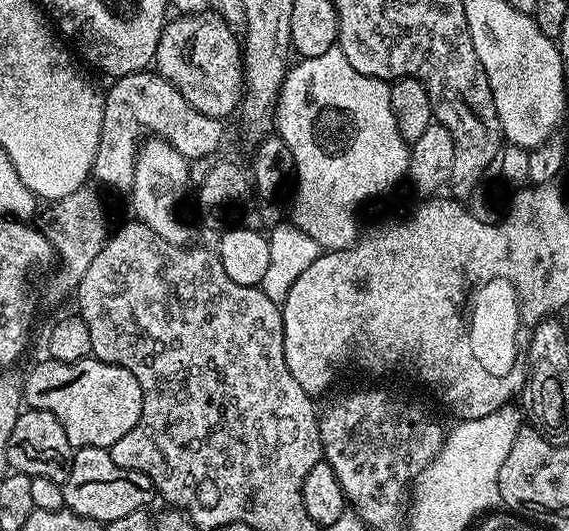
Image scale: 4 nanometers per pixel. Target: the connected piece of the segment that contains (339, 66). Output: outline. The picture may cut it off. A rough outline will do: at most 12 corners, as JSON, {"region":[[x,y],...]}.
{"region":[[337,47],[287,70],[277,136],[320,250],[408,176],[390,84]]}

